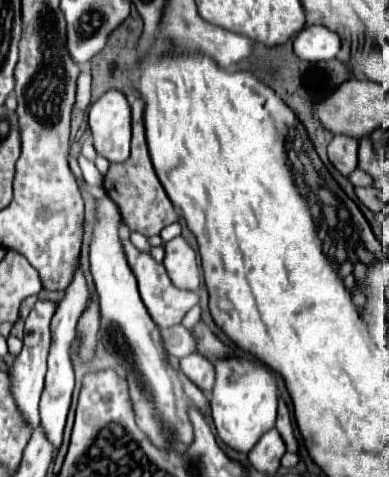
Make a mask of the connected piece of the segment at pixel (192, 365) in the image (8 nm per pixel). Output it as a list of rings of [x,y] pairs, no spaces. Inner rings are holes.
[[[189,354],[185,358],[181,358],[181,372],[205,394],[209,394],[213,390],[215,384],[215,368],[209,360],[205,360],[205,356],[201,354]]]

